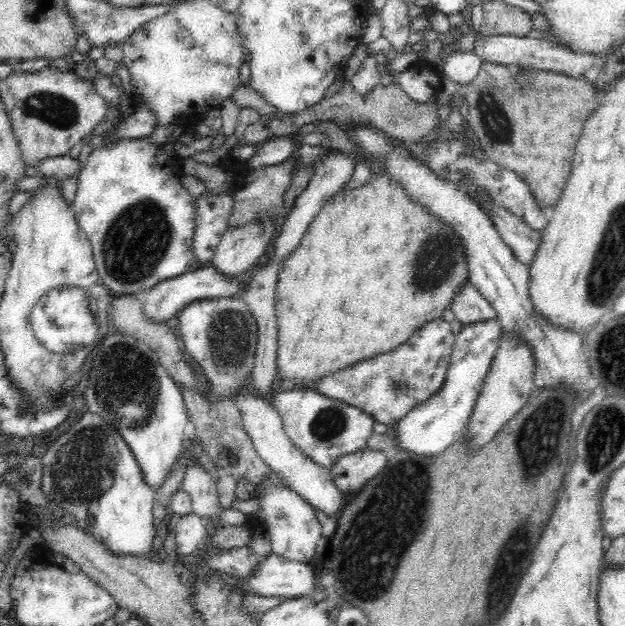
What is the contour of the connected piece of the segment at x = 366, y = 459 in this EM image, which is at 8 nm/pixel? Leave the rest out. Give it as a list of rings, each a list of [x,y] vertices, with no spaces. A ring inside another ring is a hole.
[[[363,448],[340,457],[330,470],[330,476],[346,501],[357,494],[367,481],[387,464],[386,454],[380,450]]]

